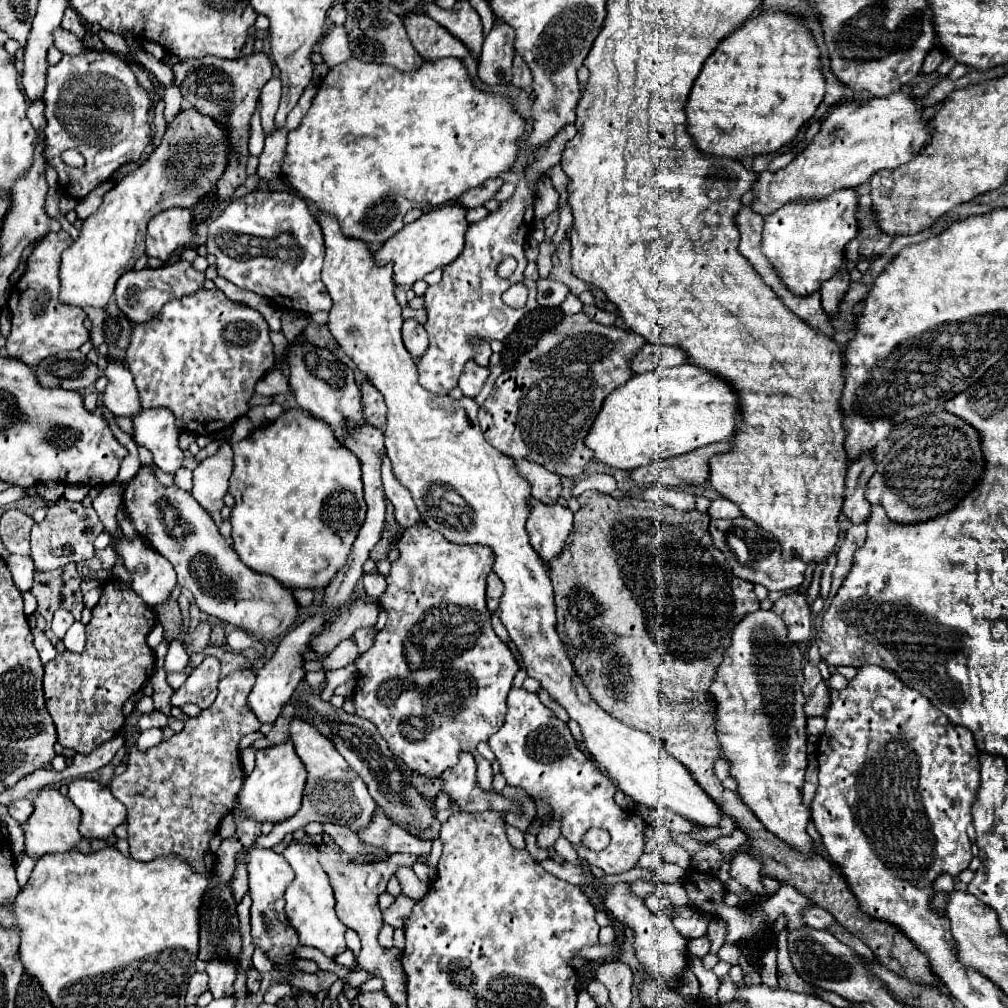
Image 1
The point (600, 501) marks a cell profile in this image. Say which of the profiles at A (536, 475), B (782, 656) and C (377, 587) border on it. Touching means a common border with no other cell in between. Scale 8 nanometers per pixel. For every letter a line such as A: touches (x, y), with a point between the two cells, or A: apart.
A: apart
B: touches (714, 677)
C: apart

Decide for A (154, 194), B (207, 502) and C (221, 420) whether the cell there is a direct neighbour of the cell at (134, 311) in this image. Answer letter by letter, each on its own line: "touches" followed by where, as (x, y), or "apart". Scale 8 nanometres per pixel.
A: touches (118, 280)
B: apart
C: touches (164, 305)

